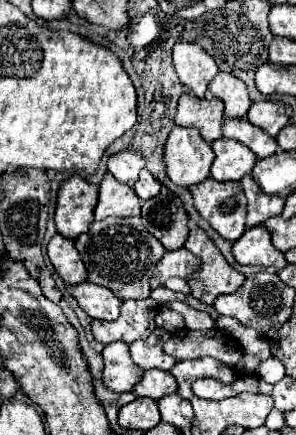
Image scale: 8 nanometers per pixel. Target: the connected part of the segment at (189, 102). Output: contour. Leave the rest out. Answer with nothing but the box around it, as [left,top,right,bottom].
[175,93,223,143]

